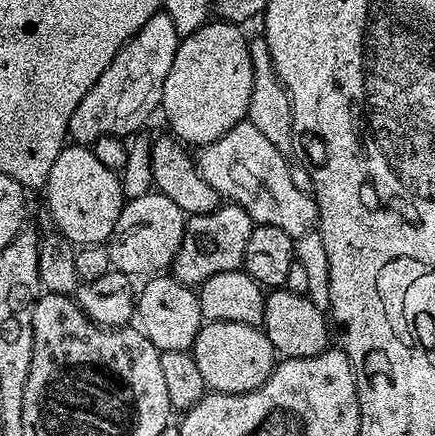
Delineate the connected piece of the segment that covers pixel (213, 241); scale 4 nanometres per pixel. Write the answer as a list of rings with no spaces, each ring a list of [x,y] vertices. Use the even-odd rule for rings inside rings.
[[[221,204],[213,213],[197,213],[187,218],[184,226],[184,238],[180,250],[172,260],[171,276],[189,287],[199,287],[210,275],[241,268],[246,255],[246,243],[250,243],[250,235],[254,222],[240,205]]]

